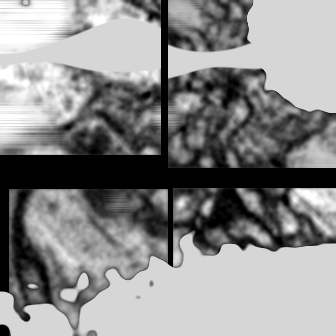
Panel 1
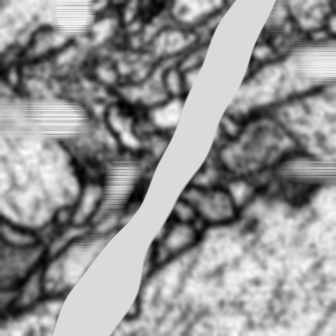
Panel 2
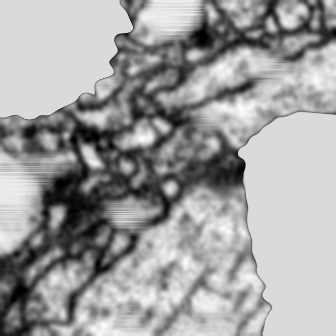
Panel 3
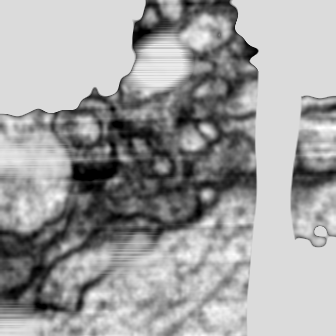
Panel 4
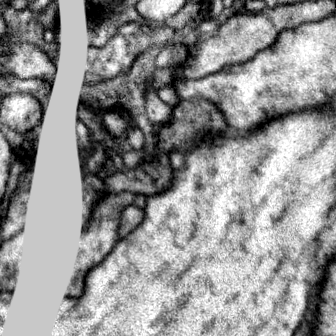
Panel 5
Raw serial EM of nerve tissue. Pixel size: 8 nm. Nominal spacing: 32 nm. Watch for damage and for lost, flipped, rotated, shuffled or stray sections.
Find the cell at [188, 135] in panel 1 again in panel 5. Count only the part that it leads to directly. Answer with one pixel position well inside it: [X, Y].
[135, 135]

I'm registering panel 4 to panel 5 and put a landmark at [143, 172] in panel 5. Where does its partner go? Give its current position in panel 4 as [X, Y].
[164, 200]

